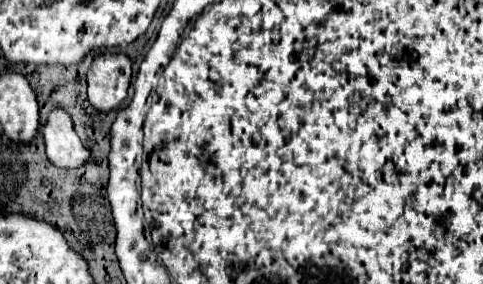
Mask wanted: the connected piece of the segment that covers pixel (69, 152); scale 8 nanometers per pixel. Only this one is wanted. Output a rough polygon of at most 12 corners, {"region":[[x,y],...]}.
{"region":[[63,109],[41,129],[47,157],[59,169],[79,169],[91,151]]}

